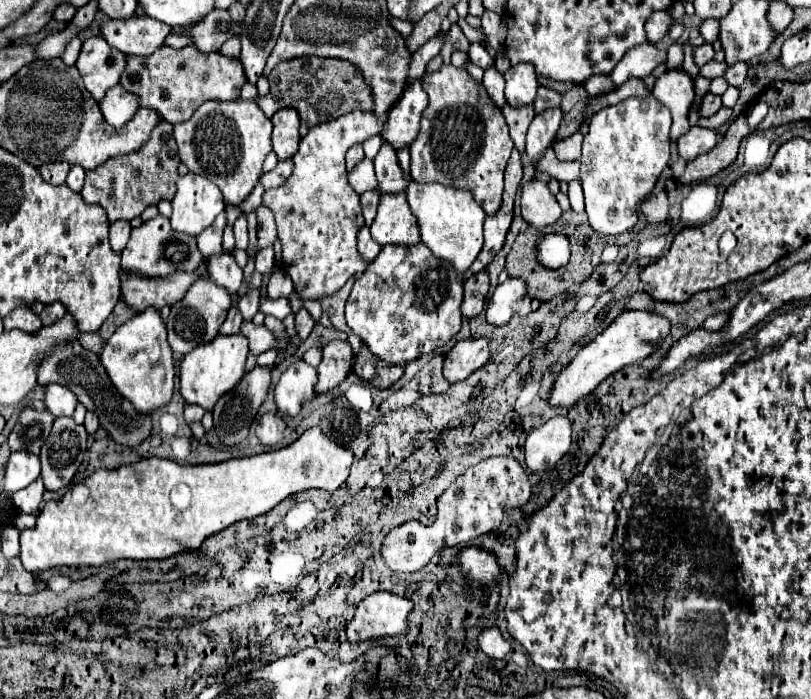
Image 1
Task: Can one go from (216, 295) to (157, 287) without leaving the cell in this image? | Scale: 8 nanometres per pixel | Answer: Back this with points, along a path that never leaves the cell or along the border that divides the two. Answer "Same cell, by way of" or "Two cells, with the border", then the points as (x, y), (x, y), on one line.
Two cells, with the border (171, 307), (186, 295), (192, 282), (206, 274)

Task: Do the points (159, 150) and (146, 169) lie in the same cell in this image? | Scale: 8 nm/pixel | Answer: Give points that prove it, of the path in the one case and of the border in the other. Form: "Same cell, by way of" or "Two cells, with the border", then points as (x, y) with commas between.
Same cell, by way of (145, 155)

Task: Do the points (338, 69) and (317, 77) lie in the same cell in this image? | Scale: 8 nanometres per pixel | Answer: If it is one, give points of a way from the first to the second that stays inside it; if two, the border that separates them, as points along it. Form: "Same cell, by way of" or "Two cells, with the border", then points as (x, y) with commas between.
Same cell, by way of (327, 74)

